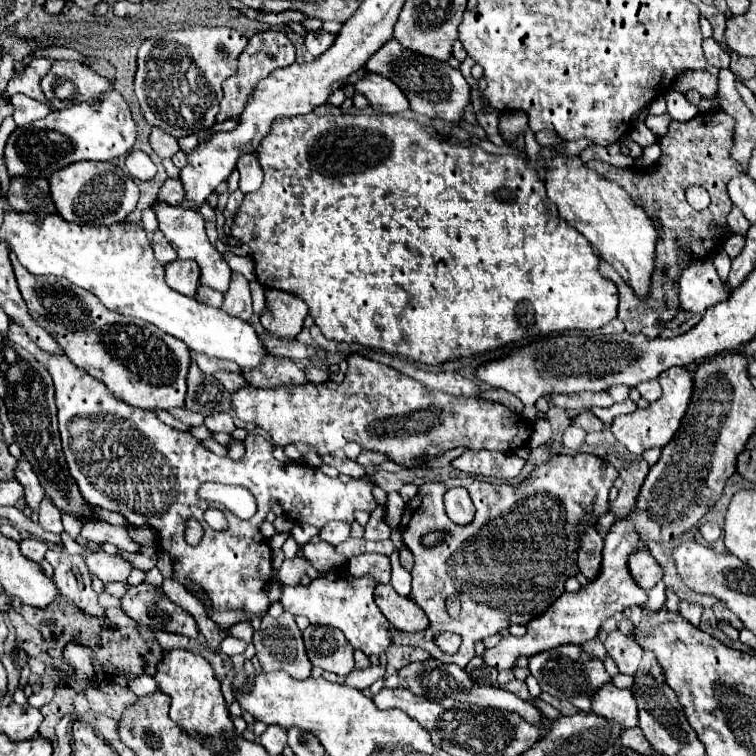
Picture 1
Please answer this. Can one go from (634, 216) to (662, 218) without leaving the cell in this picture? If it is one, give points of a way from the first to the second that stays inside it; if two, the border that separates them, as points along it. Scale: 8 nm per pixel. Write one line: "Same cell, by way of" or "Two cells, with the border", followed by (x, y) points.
Two cells, with the border (599, 175), (622, 187), (631, 196), (631, 199), (639, 207), (643, 208), (643, 211), (649, 216), (657, 230)

